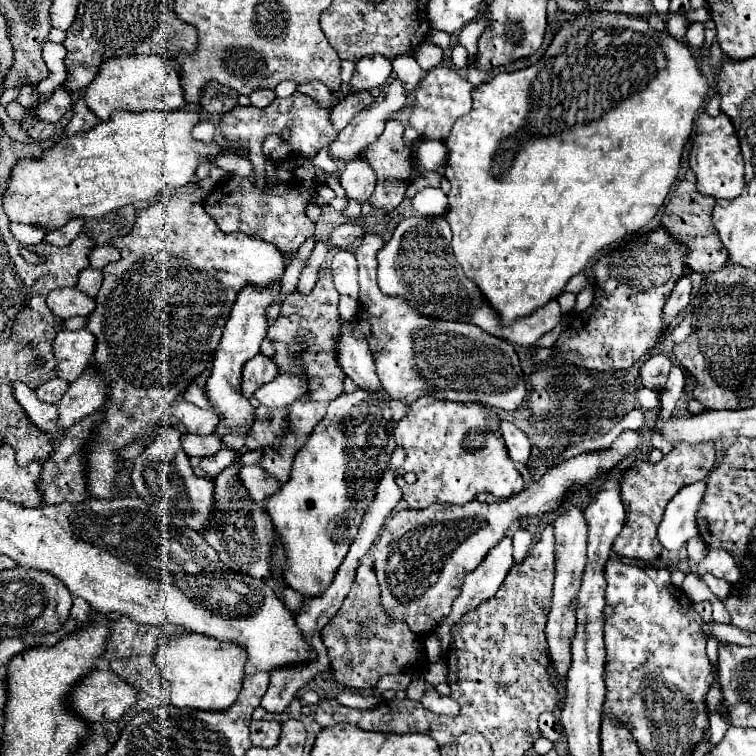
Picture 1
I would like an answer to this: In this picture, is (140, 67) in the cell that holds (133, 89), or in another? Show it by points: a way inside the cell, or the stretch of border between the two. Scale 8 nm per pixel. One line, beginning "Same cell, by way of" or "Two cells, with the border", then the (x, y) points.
Same cell, by way of (132, 78)

